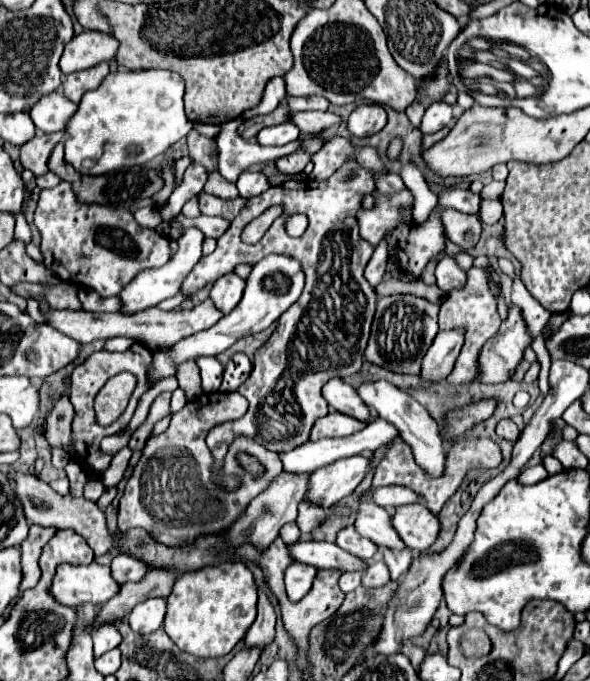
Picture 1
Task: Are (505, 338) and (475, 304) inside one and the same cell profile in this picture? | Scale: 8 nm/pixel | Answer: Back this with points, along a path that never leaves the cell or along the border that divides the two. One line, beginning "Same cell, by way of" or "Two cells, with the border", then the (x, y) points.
Two cells, with the border (475, 382), (479, 373), (478, 357), (481, 348), (485, 345), (485, 342), (490, 341), (497, 333), (501, 321)

